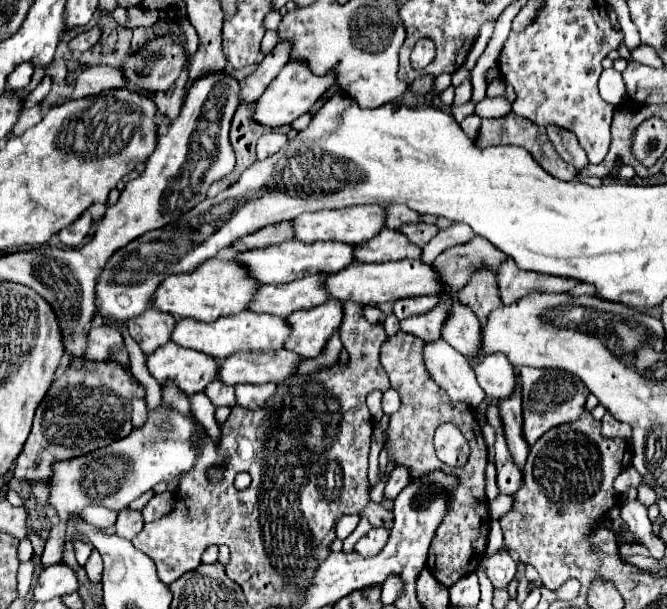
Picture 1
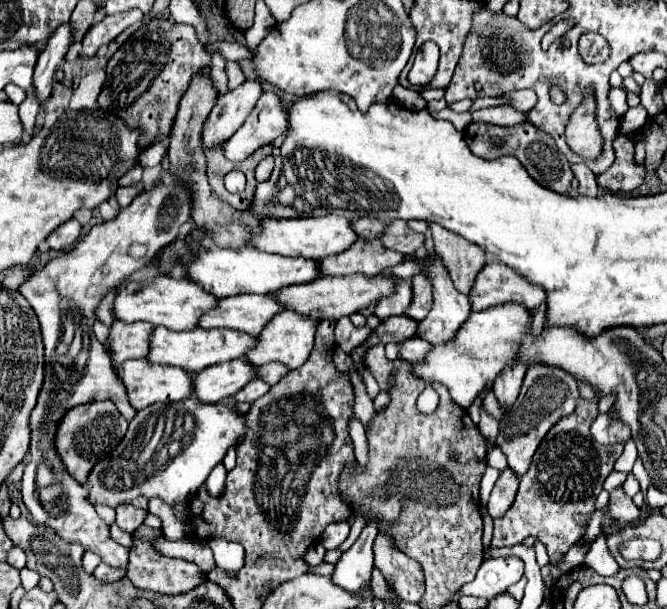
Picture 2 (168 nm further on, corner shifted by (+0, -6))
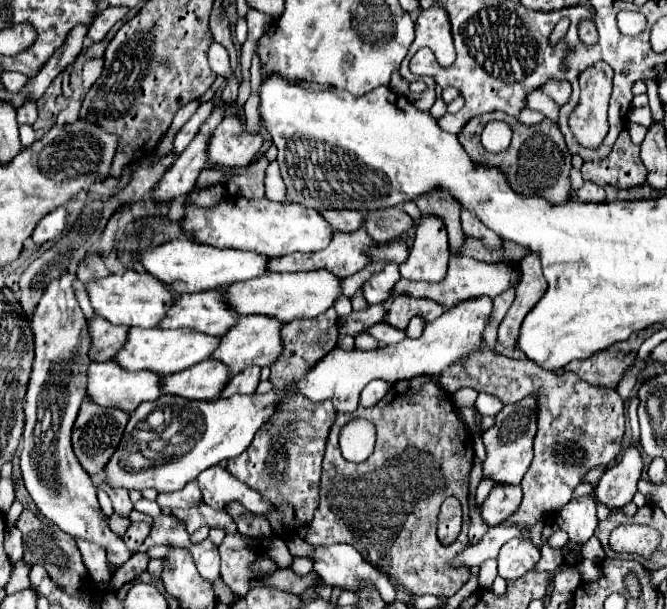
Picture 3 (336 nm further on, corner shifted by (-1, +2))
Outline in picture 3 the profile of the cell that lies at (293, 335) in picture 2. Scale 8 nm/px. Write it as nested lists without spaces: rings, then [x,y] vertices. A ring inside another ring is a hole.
[[[243,316],[237,320],[235,326],[227,330],[227,334],[221,336],[221,342],[217,350],[211,354],[211,358],[223,362],[231,374],[237,374],[239,370],[247,366],[269,366],[275,362],[281,350],[281,340],[279,340],[279,322],[275,318],[259,318],[255,316]]]

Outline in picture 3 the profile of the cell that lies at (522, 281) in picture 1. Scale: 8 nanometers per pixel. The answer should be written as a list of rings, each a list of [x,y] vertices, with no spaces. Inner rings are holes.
[[[451,256],[449,258],[449,268],[447,268],[447,276],[443,278],[443,282],[409,282],[409,280],[399,280],[391,292],[389,300],[395,300],[397,296],[413,296],[413,298],[429,298],[435,300],[437,304],[451,308],[457,302],[469,300],[469,298],[477,298],[477,296],[491,296],[495,298],[497,294],[505,292],[509,286],[513,286],[519,280],[519,270],[507,270],[507,266],[499,266],[499,264],[487,264],[487,262],[479,262],[475,258],[469,256]]]

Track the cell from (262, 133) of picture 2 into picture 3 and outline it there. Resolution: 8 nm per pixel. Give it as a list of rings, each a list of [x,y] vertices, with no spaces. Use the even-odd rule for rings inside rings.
[[[233,110],[227,112],[223,122],[209,134],[207,168],[239,168],[255,158],[263,144],[263,136],[253,136],[247,130],[239,134],[239,130],[243,130],[239,116]]]

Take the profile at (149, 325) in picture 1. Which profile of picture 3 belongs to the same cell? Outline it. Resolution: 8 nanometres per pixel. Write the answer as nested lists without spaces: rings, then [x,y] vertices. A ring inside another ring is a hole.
[[[91,316],[87,318],[87,330],[91,336],[91,346],[89,346],[89,358],[93,362],[103,362],[115,356],[115,350],[123,346],[123,340],[127,336],[127,326],[115,326],[107,322],[101,316]]]

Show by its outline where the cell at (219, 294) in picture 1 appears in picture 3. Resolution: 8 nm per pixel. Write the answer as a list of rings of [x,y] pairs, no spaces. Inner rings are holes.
[[[127,270],[121,276],[107,276],[99,280],[87,282],[87,294],[91,300],[91,308],[95,314],[103,316],[105,320],[113,324],[125,324],[125,326],[141,326],[141,328],[153,328],[159,318],[171,308],[171,302],[175,302],[175,294],[167,290],[167,286],[155,282],[147,272],[135,272]]]

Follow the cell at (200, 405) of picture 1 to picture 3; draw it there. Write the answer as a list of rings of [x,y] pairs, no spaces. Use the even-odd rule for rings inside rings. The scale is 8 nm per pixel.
[[[211,466],[203,470],[197,478],[199,488],[203,492],[203,502],[215,510],[225,508],[231,500],[239,500],[251,512],[271,512],[273,504],[267,498],[261,498],[255,490],[247,488],[237,478],[231,478],[225,468]]]

